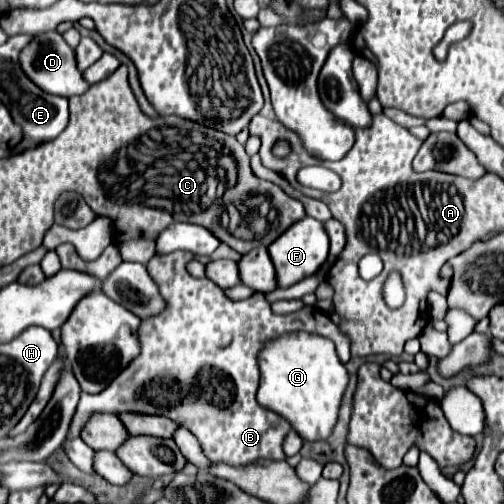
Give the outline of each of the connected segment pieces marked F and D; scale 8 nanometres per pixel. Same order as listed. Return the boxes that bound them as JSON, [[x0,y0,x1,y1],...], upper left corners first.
[[267,216,329,288],[19,30,89,98]]

